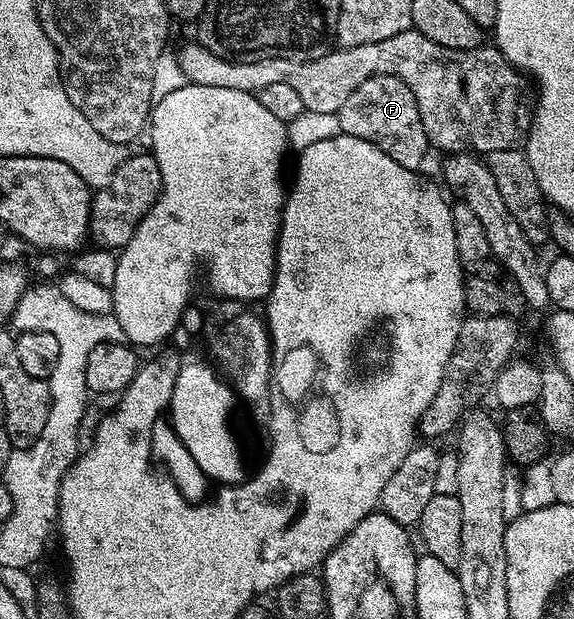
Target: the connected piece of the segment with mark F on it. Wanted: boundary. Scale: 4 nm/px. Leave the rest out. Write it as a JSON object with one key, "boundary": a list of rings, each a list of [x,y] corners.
{"boundary":[[[377,74],[364,80],[364,84],[344,100],[337,116],[343,134],[374,142],[409,170],[417,171],[426,158],[426,150],[431,149],[416,96],[412,94],[412,88],[395,74]]]}

